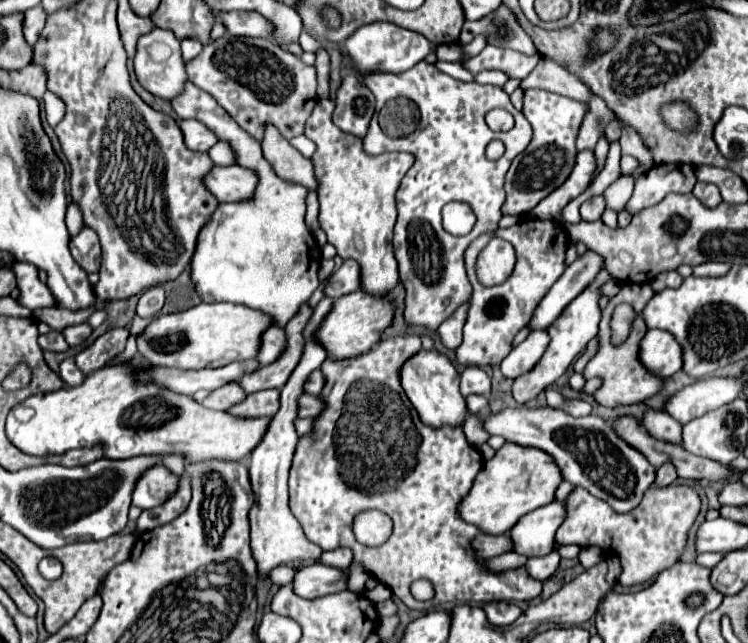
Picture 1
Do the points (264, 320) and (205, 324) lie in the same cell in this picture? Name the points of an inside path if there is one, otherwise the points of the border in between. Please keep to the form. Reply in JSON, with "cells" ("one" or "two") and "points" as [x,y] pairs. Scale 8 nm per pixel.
{"cells":"one","points":[[233,320]]}

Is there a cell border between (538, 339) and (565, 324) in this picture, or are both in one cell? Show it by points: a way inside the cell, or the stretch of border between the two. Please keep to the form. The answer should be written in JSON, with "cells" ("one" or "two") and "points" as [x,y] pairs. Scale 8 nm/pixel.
{"cells":"two","points":[[514,380],[516,377],[528,373],[528,371],[535,368],[540,357],[543,357],[544,351],[546,351],[550,342],[547,330]]}

